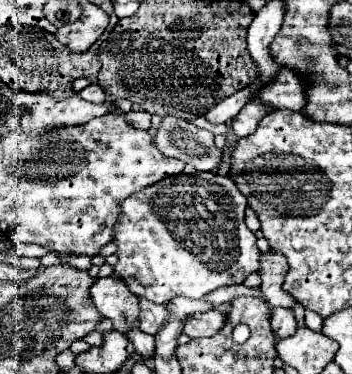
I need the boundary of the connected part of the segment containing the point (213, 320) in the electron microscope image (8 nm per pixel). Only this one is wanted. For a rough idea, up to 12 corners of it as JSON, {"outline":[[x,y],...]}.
{"outline":[[212,309],[190,317],[184,333],[210,337],[226,325],[226,313]]}

